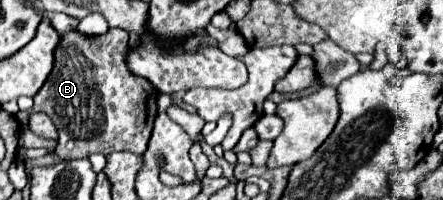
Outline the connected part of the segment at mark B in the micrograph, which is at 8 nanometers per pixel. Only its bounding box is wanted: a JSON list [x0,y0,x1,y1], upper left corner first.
[17,28,159,160]

